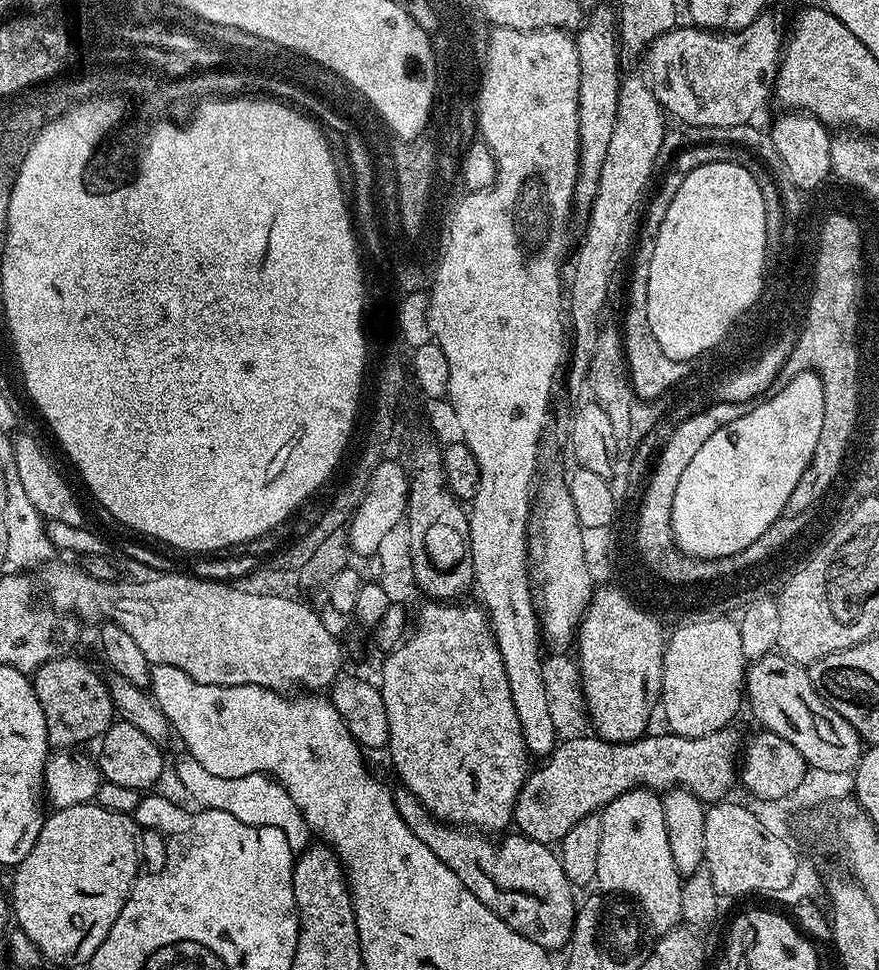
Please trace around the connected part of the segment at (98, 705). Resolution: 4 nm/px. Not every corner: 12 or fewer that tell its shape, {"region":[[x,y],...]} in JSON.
{"region":[[76,654],[37,668],[48,747],[99,741],[114,723],[107,679]]}

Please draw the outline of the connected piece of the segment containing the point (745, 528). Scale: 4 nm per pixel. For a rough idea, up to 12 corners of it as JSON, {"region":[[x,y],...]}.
{"region":[[803,372],[706,438],[674,490],[685,556],[779,518],[821,433]]}

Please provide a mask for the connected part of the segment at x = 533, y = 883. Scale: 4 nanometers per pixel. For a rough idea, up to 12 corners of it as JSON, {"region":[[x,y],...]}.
{"region":[[403,786],[402,822],[506,926],[571,941],[577,893],[549,845],[501,844],[428,815]]}

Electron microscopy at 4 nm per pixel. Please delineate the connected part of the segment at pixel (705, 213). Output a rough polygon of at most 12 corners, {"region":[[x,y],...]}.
{"region":[[712,161],[648,263],[666,358],[692,362],[756,296],[766,202]]}

